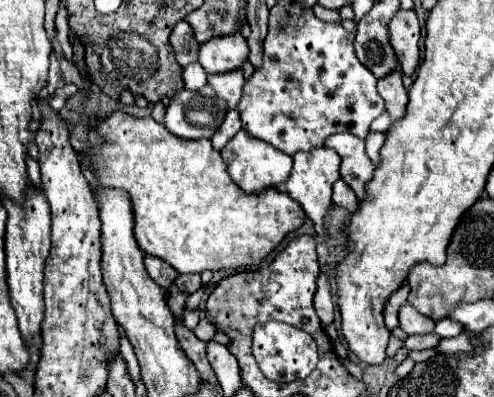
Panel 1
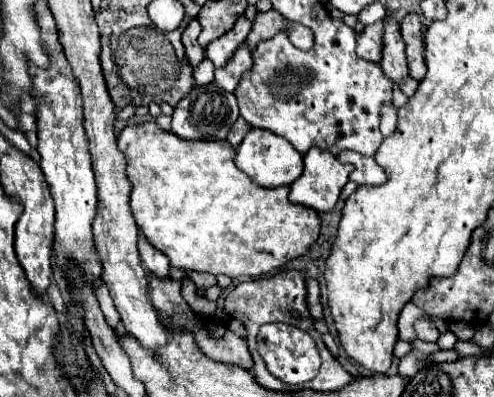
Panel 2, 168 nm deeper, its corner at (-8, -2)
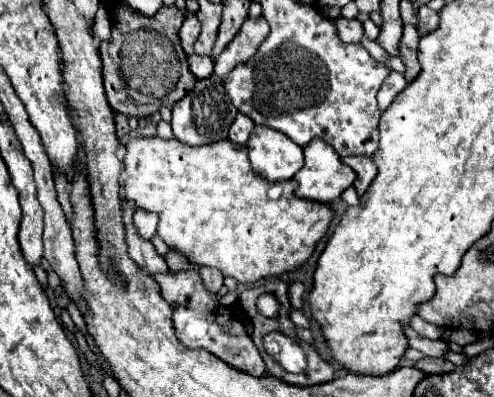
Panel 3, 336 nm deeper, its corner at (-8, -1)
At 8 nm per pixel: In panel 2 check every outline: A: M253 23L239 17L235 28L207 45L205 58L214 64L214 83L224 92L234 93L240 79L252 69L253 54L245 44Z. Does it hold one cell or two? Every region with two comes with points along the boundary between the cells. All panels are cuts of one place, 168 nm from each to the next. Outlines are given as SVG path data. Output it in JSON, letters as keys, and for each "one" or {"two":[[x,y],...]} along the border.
{"A":{"two":[[244,44],[235,51],[225,65],[215,68]]}}

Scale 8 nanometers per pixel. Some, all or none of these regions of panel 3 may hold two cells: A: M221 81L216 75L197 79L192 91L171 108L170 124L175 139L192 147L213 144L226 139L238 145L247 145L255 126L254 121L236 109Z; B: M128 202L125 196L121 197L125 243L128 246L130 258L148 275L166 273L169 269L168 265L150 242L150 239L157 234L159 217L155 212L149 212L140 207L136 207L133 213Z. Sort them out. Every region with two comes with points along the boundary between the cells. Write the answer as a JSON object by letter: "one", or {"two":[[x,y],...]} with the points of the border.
{"A":{"two":[[238,110],[228,131],[229,138]]},"B":{"two":[[133,213],[132,223],[135,229],[143,237],[149,239]]}}

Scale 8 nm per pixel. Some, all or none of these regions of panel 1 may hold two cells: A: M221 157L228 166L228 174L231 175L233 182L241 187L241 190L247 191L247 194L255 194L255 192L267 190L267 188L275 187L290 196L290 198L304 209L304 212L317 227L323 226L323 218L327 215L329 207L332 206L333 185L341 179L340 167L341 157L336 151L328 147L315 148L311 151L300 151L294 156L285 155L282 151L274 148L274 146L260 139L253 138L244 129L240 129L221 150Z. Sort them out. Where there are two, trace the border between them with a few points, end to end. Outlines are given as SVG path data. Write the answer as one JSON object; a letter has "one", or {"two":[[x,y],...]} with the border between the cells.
{"A":{"two":[[293,156],[292,168],[287,178],[277,187]]}}

